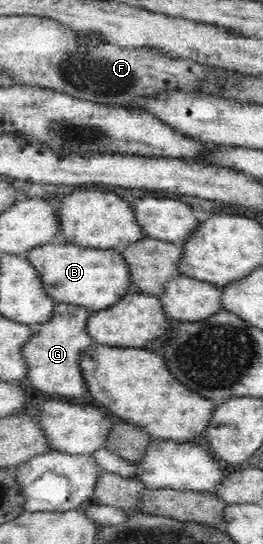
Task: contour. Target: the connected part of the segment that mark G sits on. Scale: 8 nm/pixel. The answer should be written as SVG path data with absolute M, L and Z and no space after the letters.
M57 303L53 307L53 315L46 323L35 326L33 335L21 345L21 357L25 360L26 367L25 379L29 379L35 389L57 398L77 398L87 392L78 359L81 351L93 345L86 333L89 314L86 307Z

